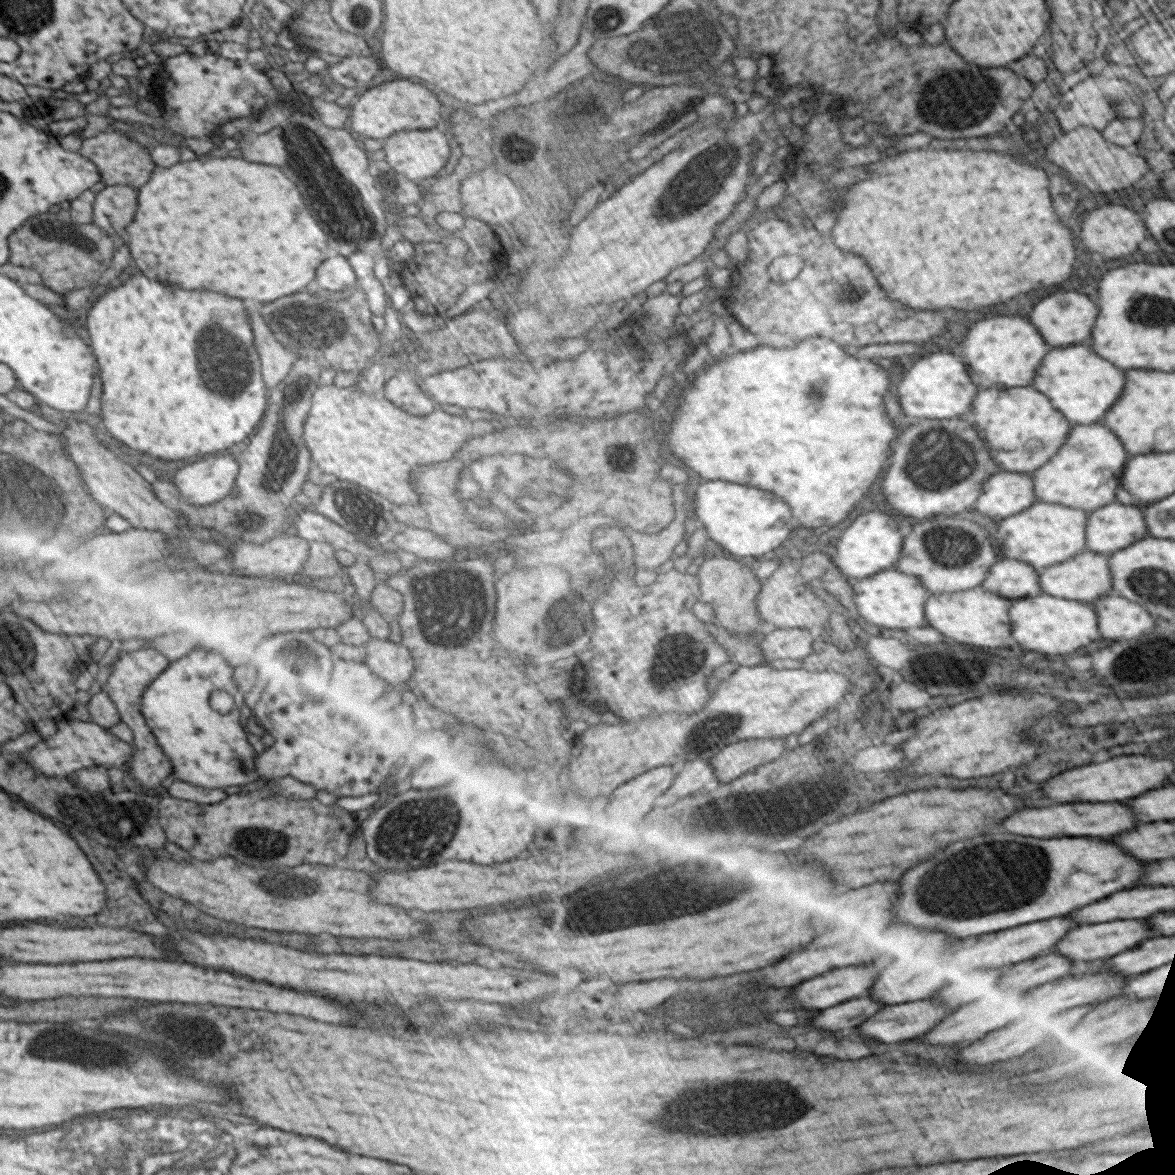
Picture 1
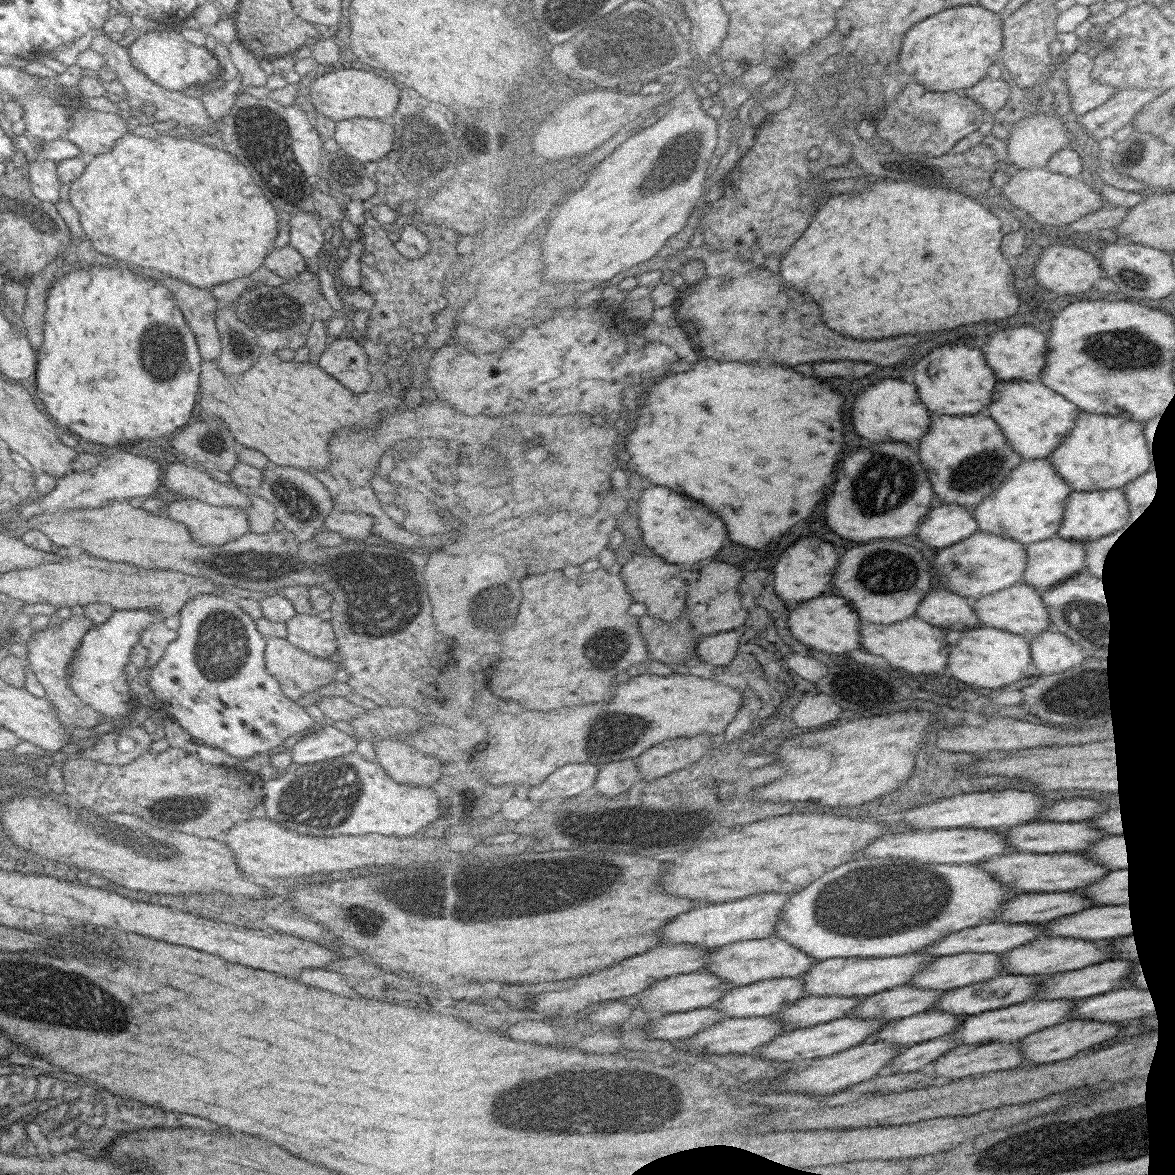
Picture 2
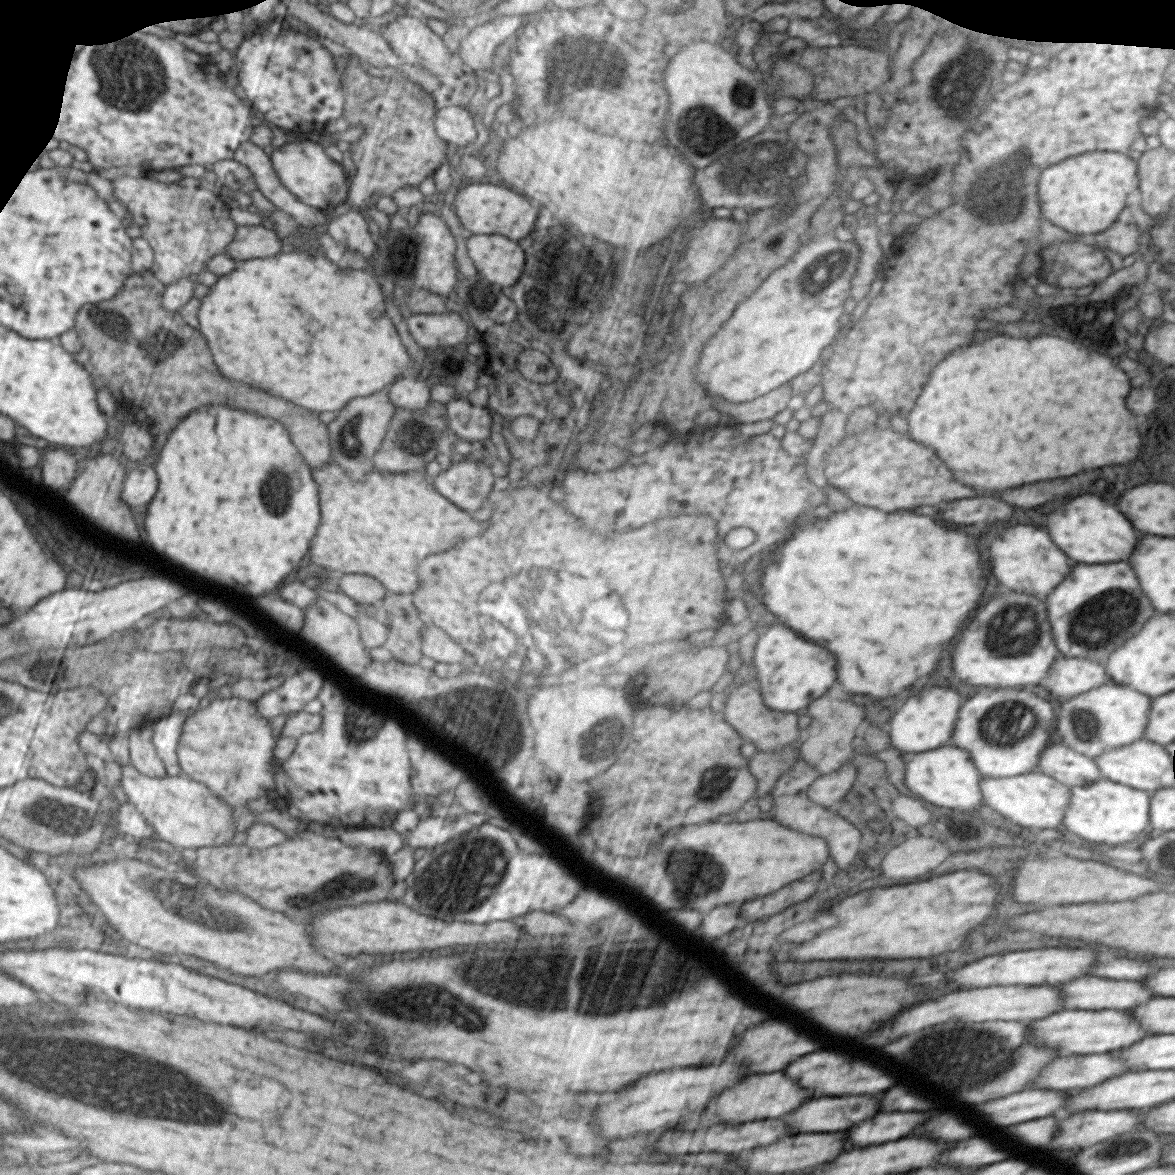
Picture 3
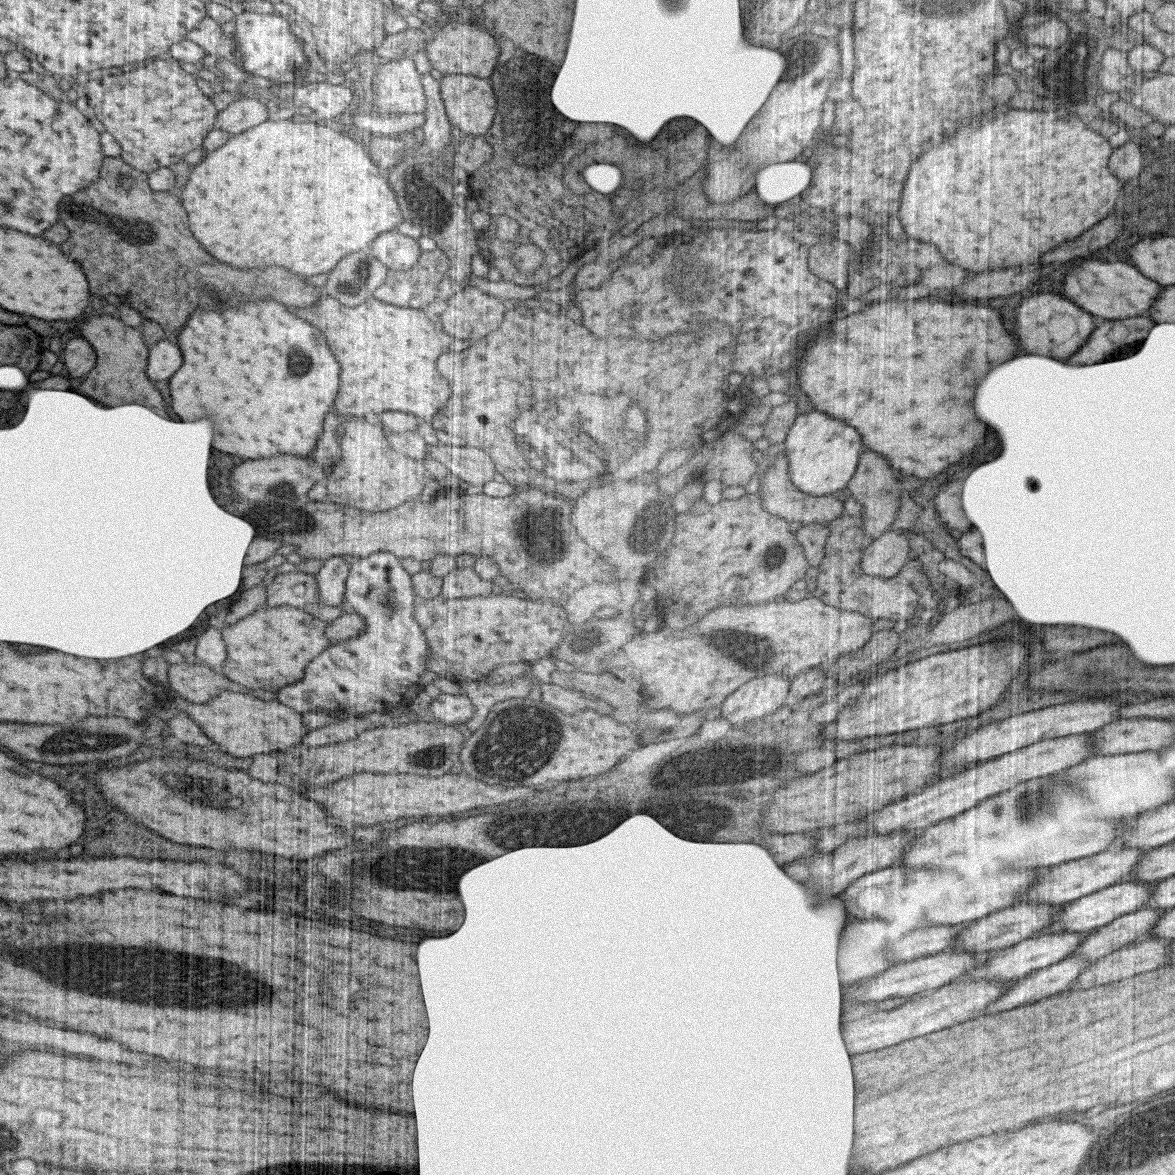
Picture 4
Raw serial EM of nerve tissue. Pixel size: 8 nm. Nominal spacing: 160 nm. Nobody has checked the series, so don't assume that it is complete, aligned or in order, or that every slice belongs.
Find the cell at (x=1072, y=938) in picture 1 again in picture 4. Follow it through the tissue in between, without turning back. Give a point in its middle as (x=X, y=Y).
(x=1079, y=879)

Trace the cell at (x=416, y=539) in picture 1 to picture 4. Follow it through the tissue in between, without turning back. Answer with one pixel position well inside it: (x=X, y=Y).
(x=471, y=465)

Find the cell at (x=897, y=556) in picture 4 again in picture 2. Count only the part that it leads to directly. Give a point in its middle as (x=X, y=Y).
(x=719, y=649)

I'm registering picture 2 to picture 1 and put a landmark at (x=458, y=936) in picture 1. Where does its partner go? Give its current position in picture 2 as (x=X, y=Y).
(x=346, y=917)

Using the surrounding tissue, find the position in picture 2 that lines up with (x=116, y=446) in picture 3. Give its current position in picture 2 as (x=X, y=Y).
(x=0, y=325)

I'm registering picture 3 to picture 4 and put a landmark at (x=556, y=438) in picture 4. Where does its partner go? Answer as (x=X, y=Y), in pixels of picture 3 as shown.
(x=525, y=620)

